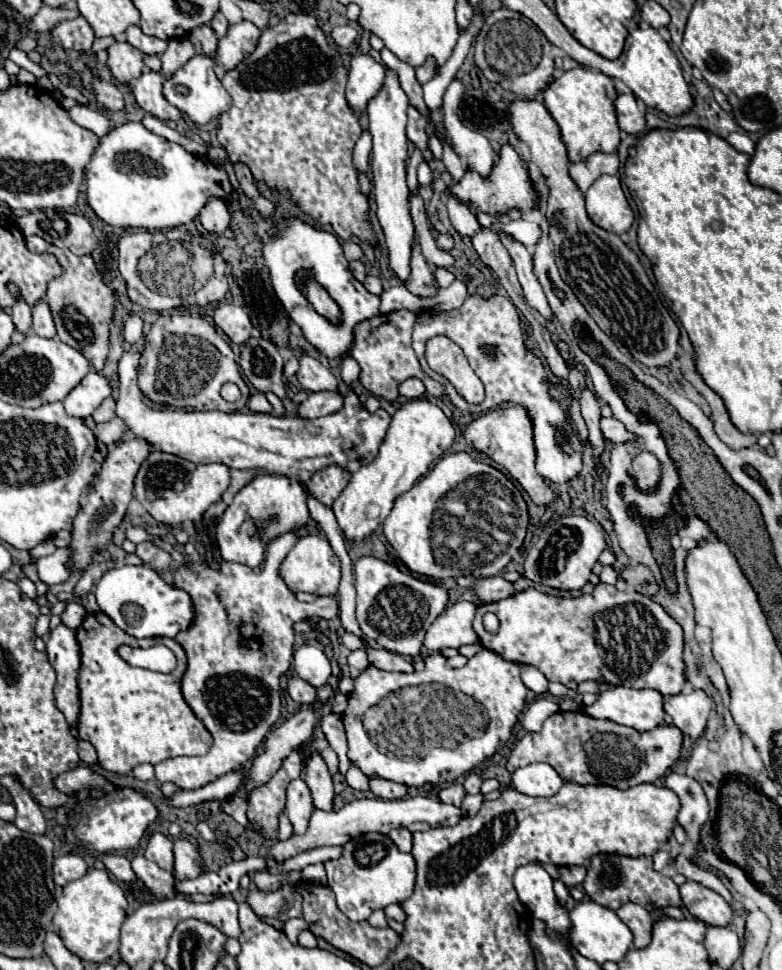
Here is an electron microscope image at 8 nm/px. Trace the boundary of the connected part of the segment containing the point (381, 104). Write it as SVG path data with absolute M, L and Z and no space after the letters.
M386 67L386 79L378 95L366 105L368 129L374 141L372 149L372 173L374 173L374 197L378 203L378 221L384 229L388 251L390 251L390 269L406 281L410 275L410 249L414 241L414 223L410 217L408 205L408 185L406 185L406 159L408 159L408 139L406 139L406 109L408 97L400 87L398 75Z

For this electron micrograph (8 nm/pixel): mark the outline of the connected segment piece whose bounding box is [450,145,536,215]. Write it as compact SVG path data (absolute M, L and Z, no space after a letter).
M504 145L500 155L498 155L498 163L492 167L492 173L488 179L482 179L478 173L474 171L466 171L464 179L454 185L450 189L450 193L458 195L458 199L462 203L470 201L470 211L476 215L478 211L484 211L488 215L500 215L506 213L508 209L532 209L536 205L536 193L532 191L532 181L528 171L522 167L520 157L516 155L516 151L512 149L512 145Z

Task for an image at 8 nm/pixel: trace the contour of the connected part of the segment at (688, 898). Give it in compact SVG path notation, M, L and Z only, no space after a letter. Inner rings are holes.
M686 881L684 885L680 885L680 895L684 907L696 919L714 927L726 927L730 923L732 907L716 891L710 891L708 887L702 887L694 881Z

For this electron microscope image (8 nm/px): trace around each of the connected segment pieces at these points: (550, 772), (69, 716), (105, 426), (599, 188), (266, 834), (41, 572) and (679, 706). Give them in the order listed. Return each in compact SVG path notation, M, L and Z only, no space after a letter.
M532 763L512 773L512 785L530 797L552 797L558 793L564 781L548 763Z
M58 625L50 631L46 641L46 653L50 665L56 671L56 707L64 713L66 723L76 727L80 715L80 695L78 695L78 671L80 671L80 647L76 641L76 631L66 625Z
M115 417L110 423L97 424L93 433L97 440L104 443L110 450L116 447L116 443L122 439L122 435L128 431L122 419Z
M604 175L586 191L586 211L594 225L622 235L634 223L634 211L616 175Z
M298 753L288 755L282 767L270 777L270 781L252 791L248 801L248 819L252 825L256 825L264 839L276 839L278 813L284 811L286 805L288 781L298 779L302 768L303 761Z
M62 547L48 557L40 557L36 562L39 579L44 583L62 584L68 581L72 571L68 569L70 547Z
M696 689L686 695L670 695L664 699L664 711L672 717L672 725L678 727L682 733L690 735L692 739L700 737L700 733L704 731L710 709L712 699L702 689Z

